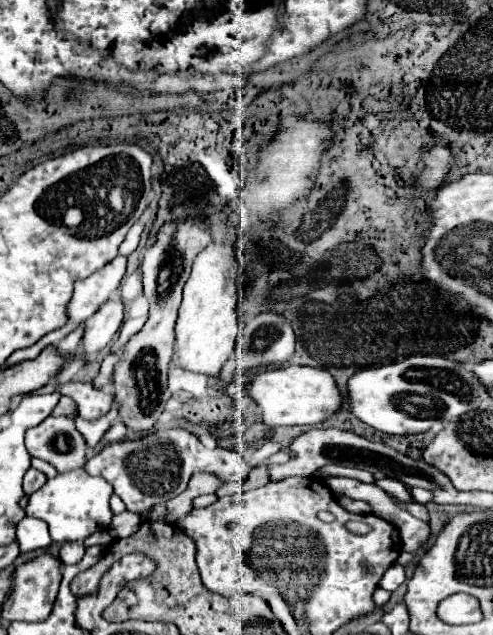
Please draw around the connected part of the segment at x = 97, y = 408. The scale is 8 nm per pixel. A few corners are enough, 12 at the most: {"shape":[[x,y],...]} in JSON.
{"shape":[[51,383],[27,396],[53,389],[77,403],[89,421],[111,409],[113,393],[97,391],[91,383]]}

